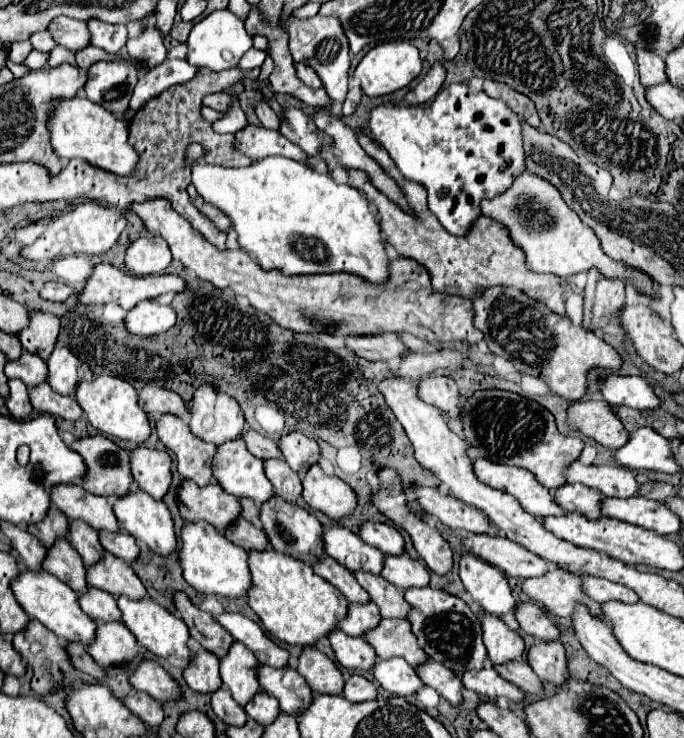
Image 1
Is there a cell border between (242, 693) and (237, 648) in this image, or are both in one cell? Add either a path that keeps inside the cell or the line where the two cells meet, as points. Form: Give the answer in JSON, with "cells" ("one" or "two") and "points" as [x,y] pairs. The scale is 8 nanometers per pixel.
{"cells":"one","points":[[245,690]]}

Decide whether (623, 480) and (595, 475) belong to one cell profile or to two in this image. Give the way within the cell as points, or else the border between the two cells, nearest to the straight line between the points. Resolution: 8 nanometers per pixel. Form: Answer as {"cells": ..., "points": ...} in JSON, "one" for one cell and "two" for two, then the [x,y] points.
{"cells":"one","points":[[609,473]]}

